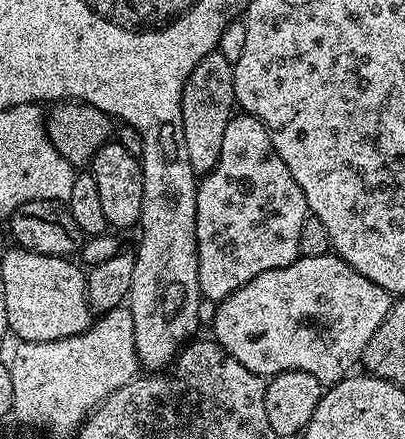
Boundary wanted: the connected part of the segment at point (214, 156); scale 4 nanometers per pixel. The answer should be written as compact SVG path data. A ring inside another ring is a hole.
M214 51L191 71L181 92L183 107L183 140L187 142L187 159L198 175L210 173L219 163L219 151L223 151L223 135L227 123L235 116L235 83L233 61L225 58L221 51Z

